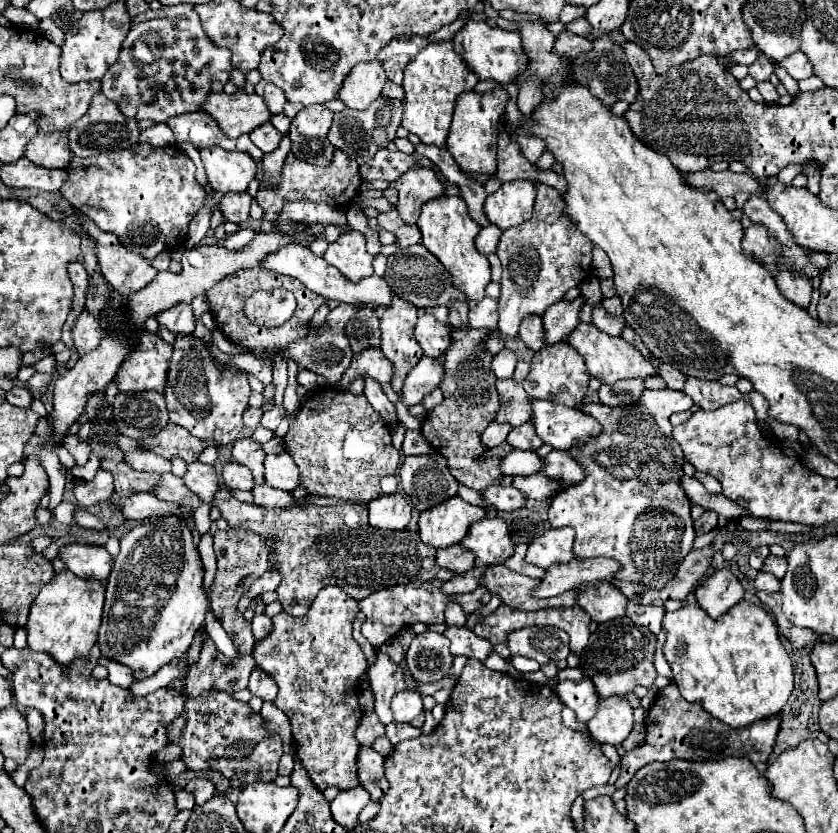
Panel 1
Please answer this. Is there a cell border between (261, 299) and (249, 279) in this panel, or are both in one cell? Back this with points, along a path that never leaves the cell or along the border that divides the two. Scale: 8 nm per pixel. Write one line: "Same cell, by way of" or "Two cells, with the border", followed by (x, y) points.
Two cells, with the border (287, 290), (282, 287), (269, 290), (256, 290), (254, 293), (251, 293), (250, 298), (246, 300), (244, 307)

